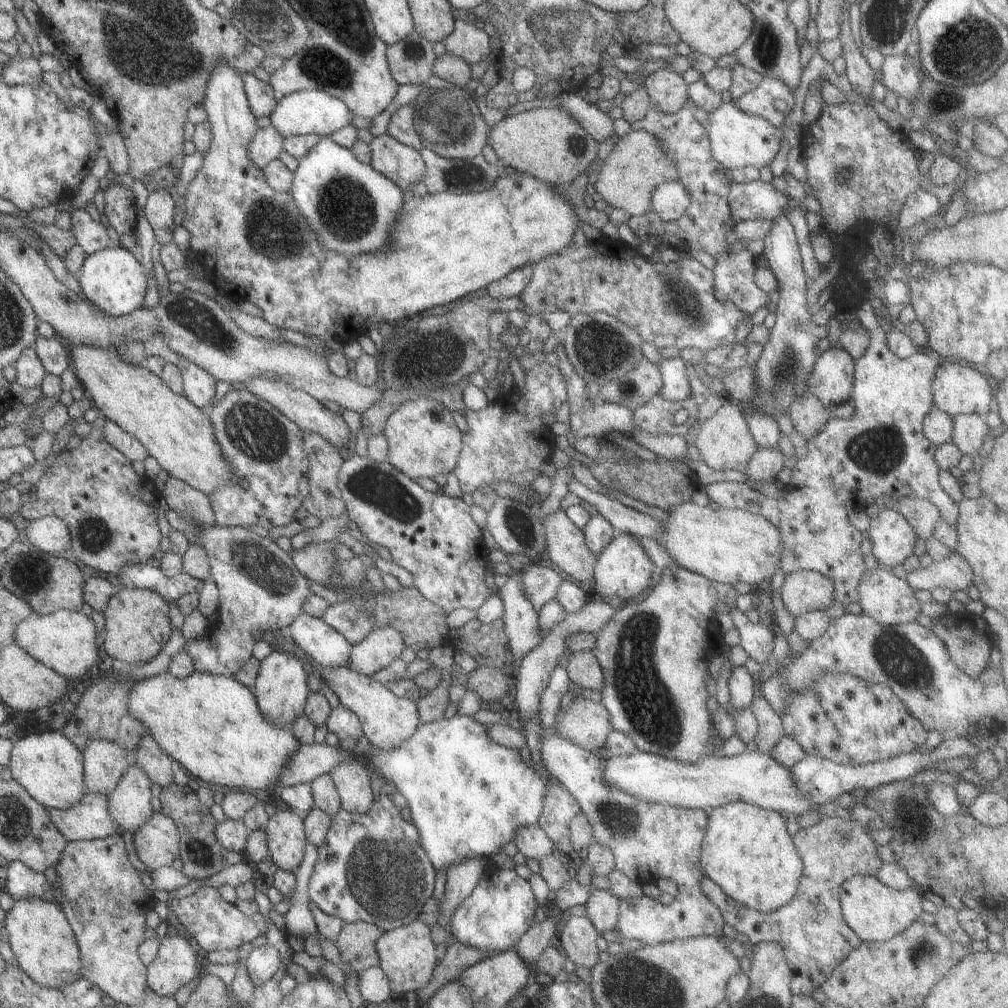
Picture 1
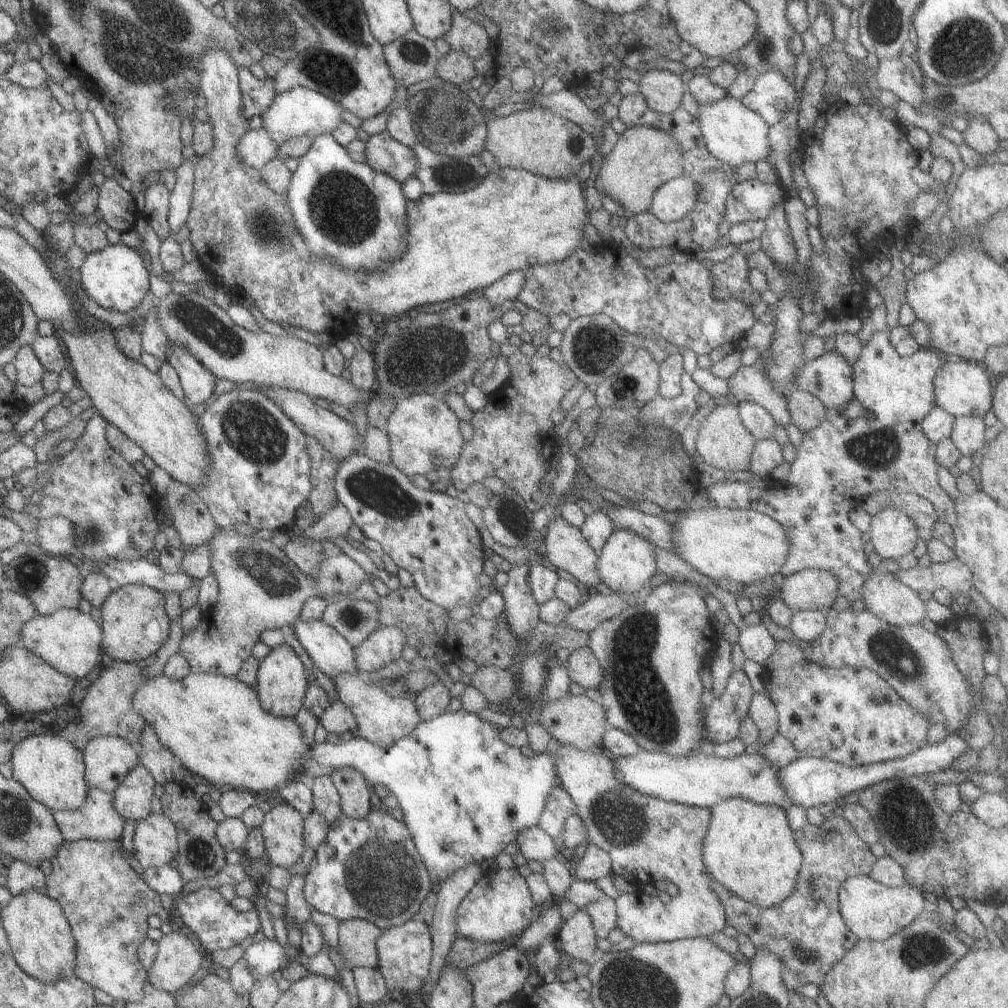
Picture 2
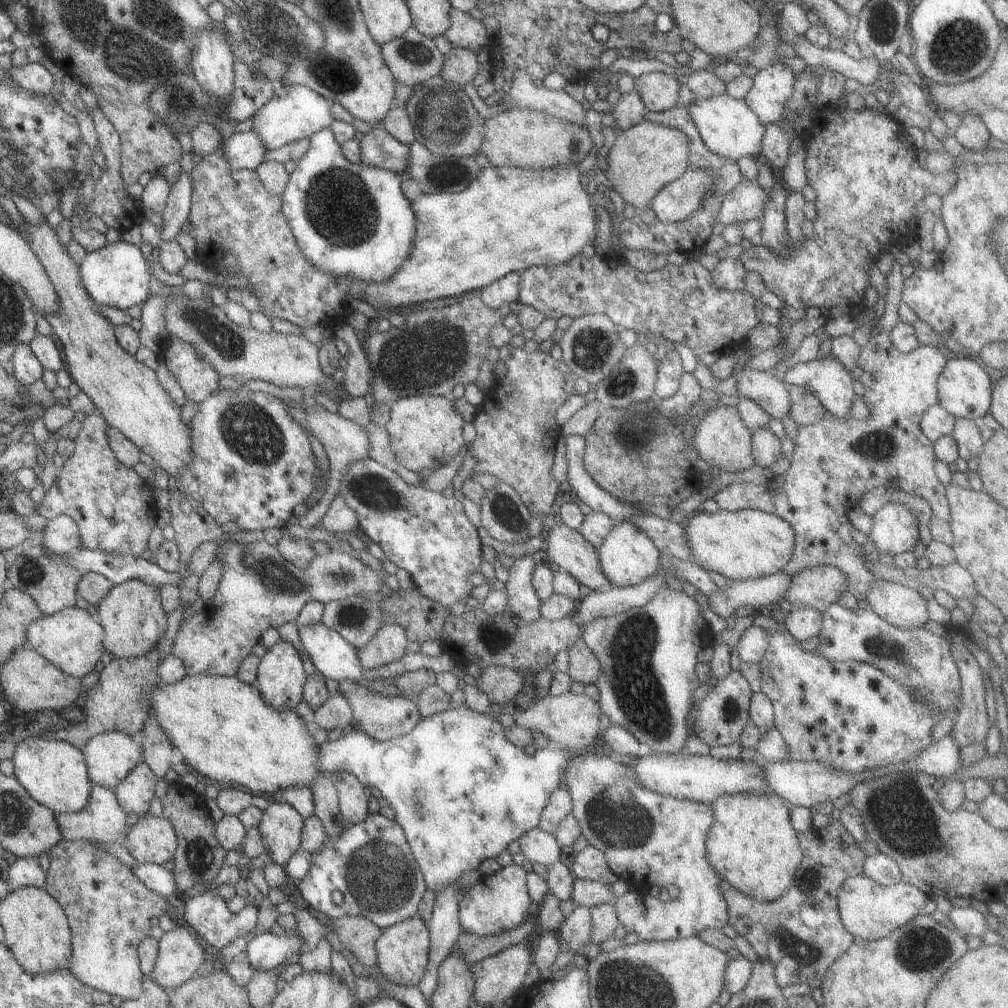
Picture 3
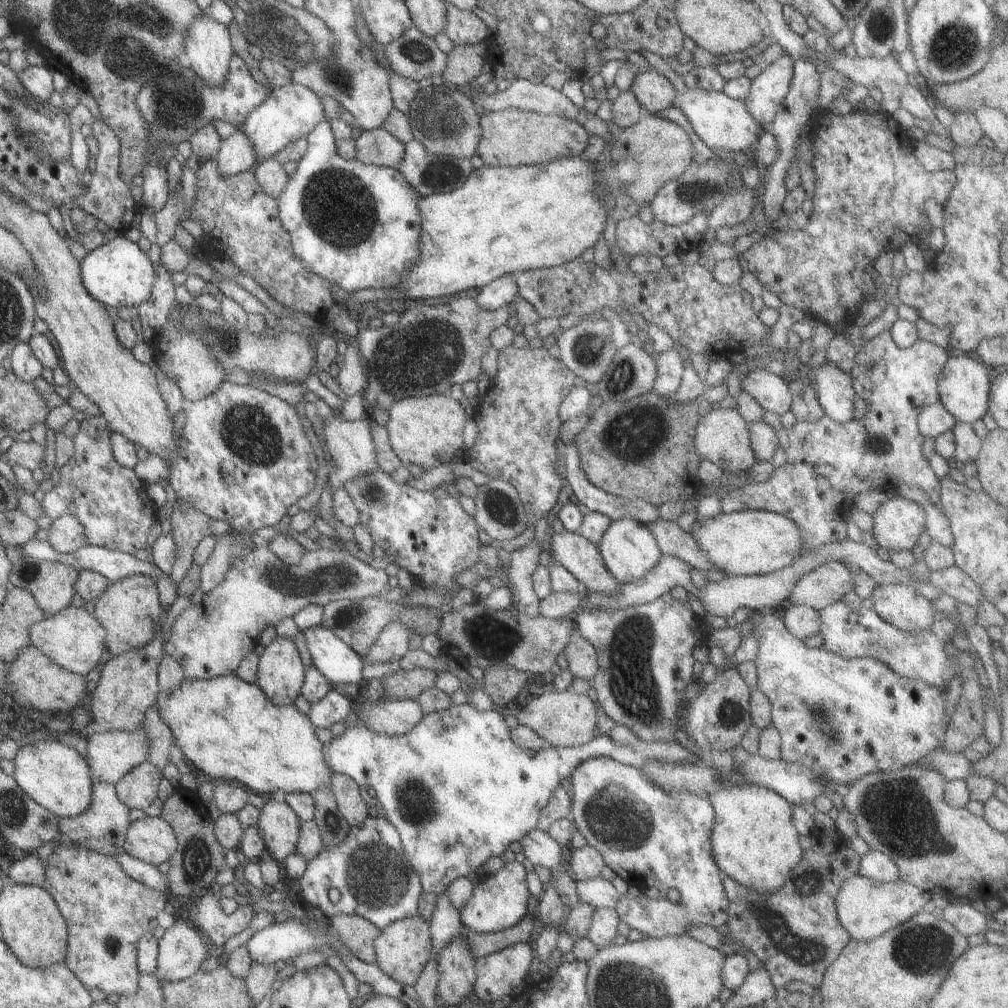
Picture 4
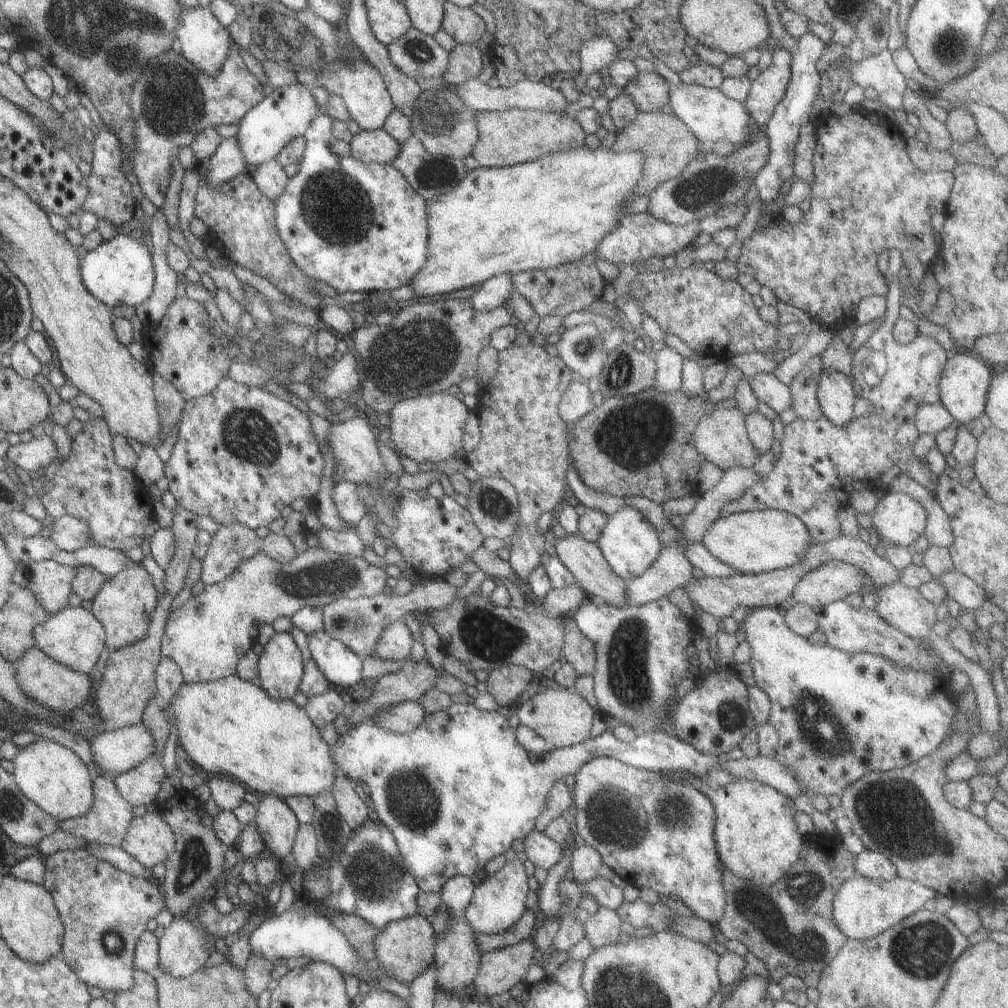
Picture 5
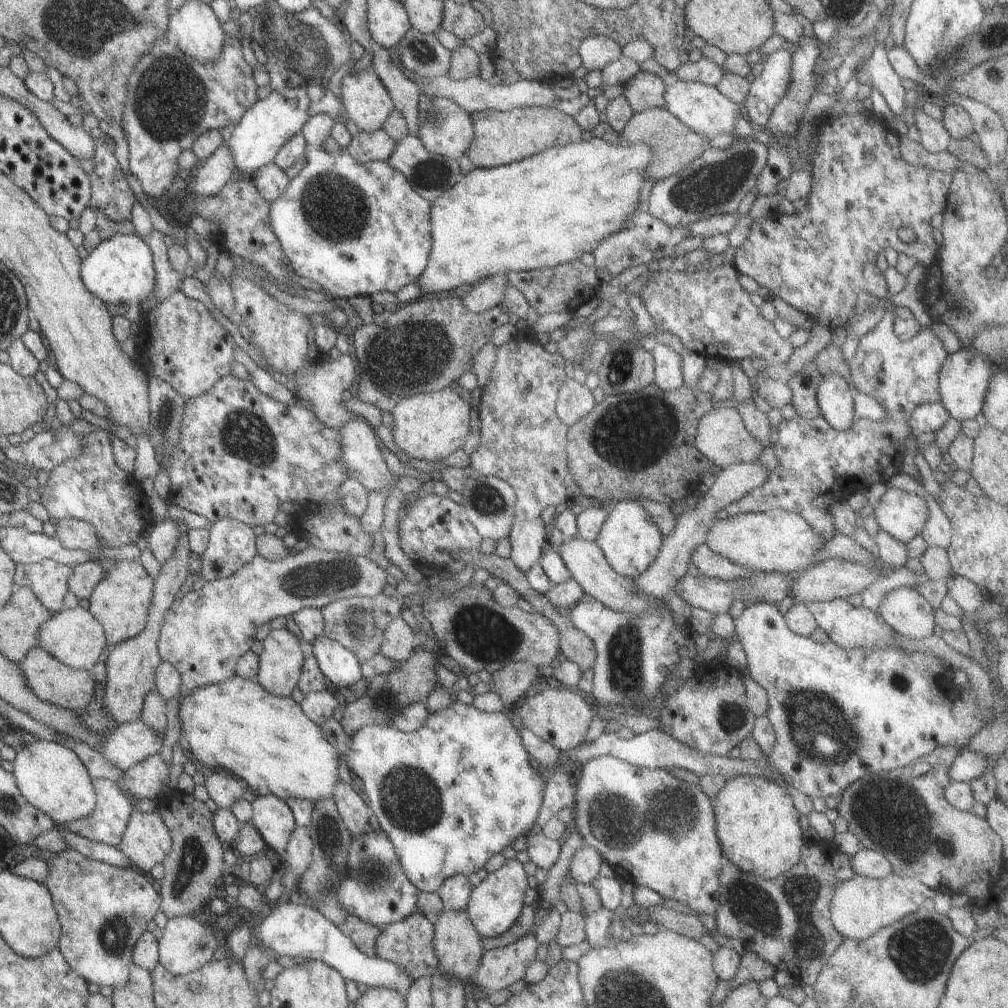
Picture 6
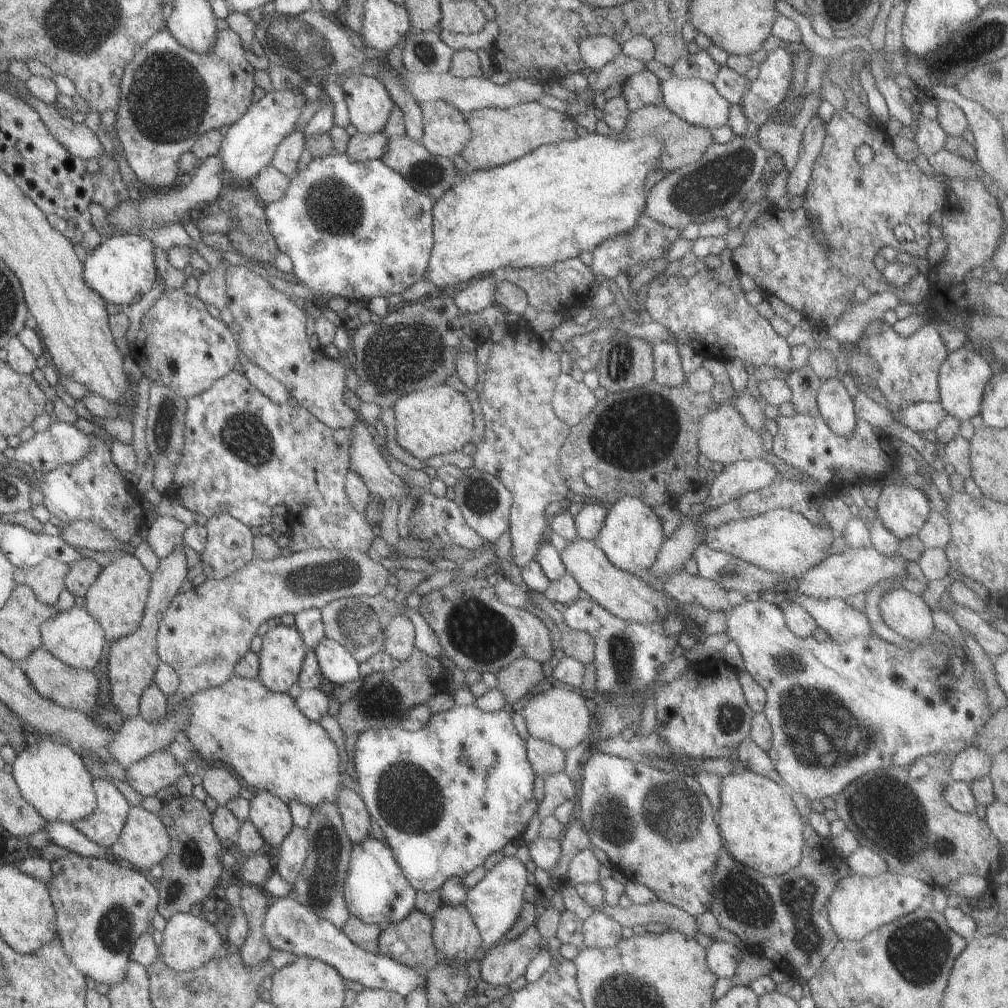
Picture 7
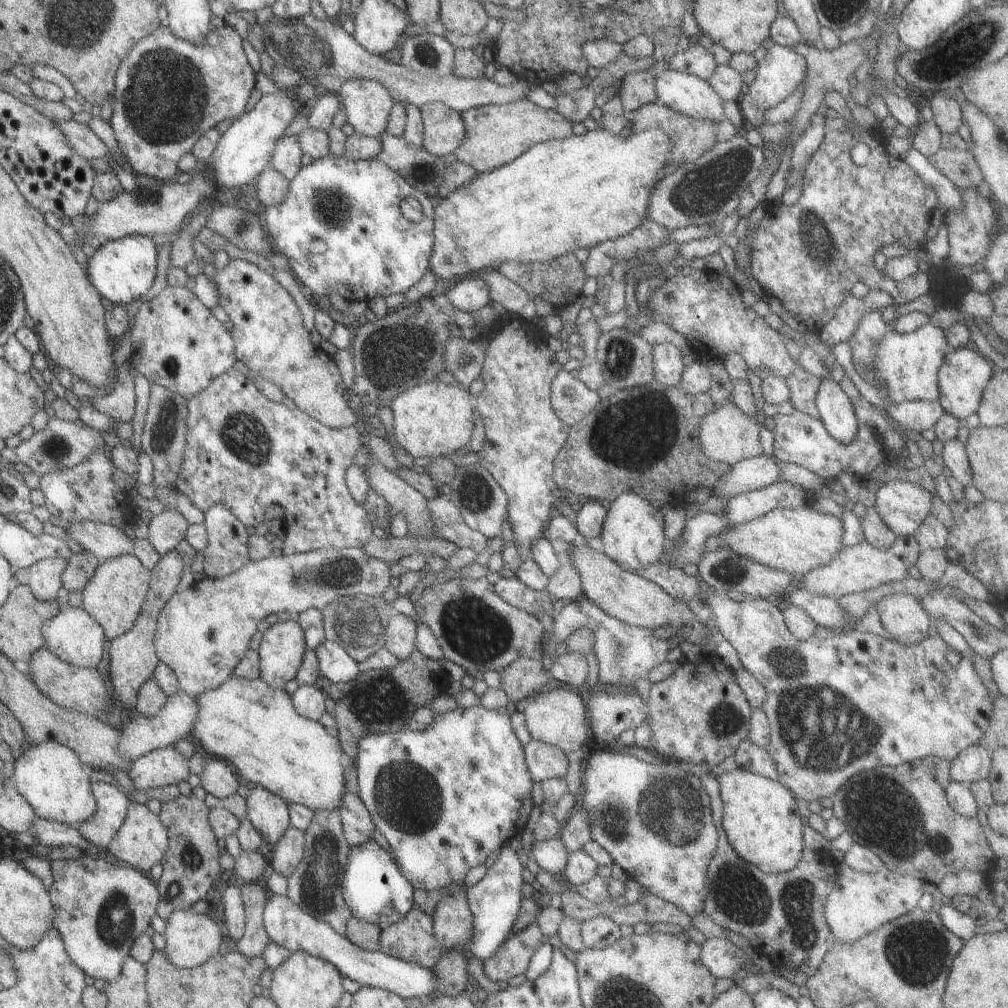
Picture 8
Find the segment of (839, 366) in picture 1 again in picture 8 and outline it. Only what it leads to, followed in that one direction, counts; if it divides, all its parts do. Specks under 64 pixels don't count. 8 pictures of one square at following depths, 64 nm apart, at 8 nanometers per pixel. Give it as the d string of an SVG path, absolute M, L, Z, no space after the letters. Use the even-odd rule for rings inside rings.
M824 378L815 398L819 419L832 438L849 443L859 427L853 401L832 378Z

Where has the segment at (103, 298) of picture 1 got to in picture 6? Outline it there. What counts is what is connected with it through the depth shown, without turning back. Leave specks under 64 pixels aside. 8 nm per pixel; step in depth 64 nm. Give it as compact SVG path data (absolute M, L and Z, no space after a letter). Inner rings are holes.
M117 233L109 239L104 239L94 250L87 253L81 262L81 277L84 286L102 302L140 305L150 298L155 289L151 248L136 233Z

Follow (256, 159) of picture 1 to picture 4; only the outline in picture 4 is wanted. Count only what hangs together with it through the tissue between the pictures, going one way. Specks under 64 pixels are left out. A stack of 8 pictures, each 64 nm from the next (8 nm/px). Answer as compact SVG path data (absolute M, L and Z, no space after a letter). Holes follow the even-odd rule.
M236 131L226 139L222 139L213 158L219 171L224 176L232 176L242 171L250 171L258 160L246 133Z

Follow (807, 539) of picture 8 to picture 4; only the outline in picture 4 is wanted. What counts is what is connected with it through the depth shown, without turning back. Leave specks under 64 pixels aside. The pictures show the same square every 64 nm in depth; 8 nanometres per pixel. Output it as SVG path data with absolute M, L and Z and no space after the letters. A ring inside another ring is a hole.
M748 509L731 513L719 512L715 517L707 518L699 523L691 523L690 530L695 543L705 552L709 561L730 577L763 575L780 571L791 565L802 554L801 530L798 525L786 515L772 511Z

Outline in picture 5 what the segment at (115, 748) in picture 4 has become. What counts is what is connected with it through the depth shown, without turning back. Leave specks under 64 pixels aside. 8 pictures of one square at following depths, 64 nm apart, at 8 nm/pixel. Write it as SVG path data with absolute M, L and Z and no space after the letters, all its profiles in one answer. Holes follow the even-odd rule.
M140 722L89 737L97 768L113 781L155 752L155 740Z

